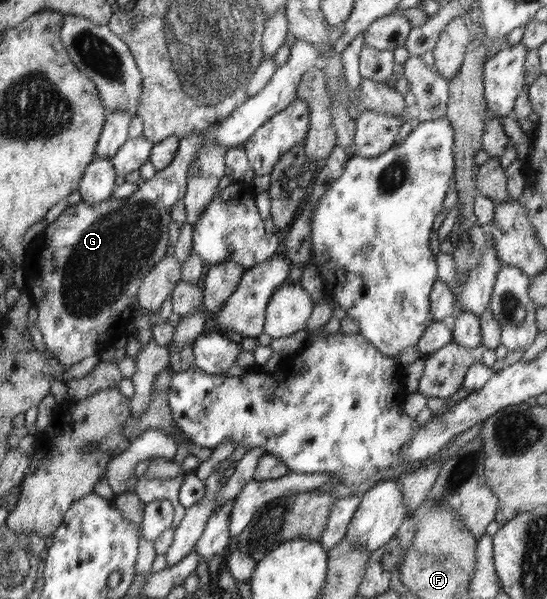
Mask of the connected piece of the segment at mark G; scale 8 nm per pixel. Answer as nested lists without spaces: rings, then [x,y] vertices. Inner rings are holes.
[[[296,40],[291,45],[289,57],[276,69],[270,82],[257,95],[244,101],[231,115],[214,123],[204,133],[180,139],[171,165],[158,171],[151,179],[141,181],[139,189],[133,195],[123,199],[111,197],[93,205],[84,202],[69,205],[54,222],[33,238],[30,247],[26,249],[23,266],[26,289],[33,306],[37,307],[37,327],[41,330],[46,349],[55,354],[66,369],[89,356],[105,352],[109,347],[115,347],[118,339],[127,334],[127,326],[132,323],[132,315],[137,307],[136,295],[142,279],[166,256],[171,209],[177,201],[184,198],[188,169],[195,163],[195,157],[199,157],[198,149],[203,144],[223,144],[227,149],[244,144],[266,121],[298,99],[297,87],[307,70],[313,67],[323,70],[328,64],[328,55],[322,54],[315,44],[305,40]]]

